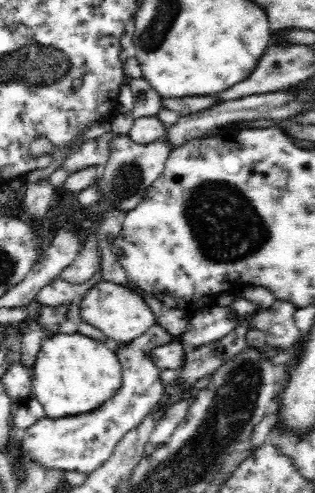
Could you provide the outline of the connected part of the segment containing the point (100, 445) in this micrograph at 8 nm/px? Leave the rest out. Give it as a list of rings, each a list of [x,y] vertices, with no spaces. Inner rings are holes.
[[[153,324],[139,338],[119,343],[115,348],[122,366],[122,384],[118,394],[96,412],[68,418],[43,418],[29,426],[17,446],[23,459],[47,470],[76,470],[83,474],[92,473],[101,466],[124,434],[141,424],[141,420],[161,402],[161,395],[165,392],[164,383],[160,379],[160,369],[148,358],[148,352],[173,340],[175,338],[168,332],[158,324]]]

